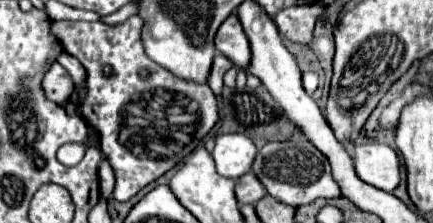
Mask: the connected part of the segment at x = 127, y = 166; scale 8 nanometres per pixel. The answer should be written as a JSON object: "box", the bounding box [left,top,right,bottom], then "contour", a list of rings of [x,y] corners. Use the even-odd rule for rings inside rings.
{"box":[51,16,219,202],"contour":[[[139,16],[127,18],[123,24],[117,24],[117,26],[107,26],[103,22],[65,20],[51,22],[51,32],[61,40],[65,52],[69,52],[71,56],[77,56],[77,60],[89,72],[89,82],[87,82],[89,92],[85,102],[81,104],[81,116],[89,124],[93,124],[99,132],[101,150],[115,172],[113,198],[119,202],[127,202],[143,186],[157,180],[161,174],[171,170],[175,164],[179,164],[187,154],[191,154],[219,118],[215,94],[207,84],[181,80],[169,70],[165,70],[163,66],[153,64],[147,58],[141,46],[141,26],[143,26],[143,20]],[[105,64],[111,66],[111,74],[103,72]],[[143,70],[149,72],[145,78],[141,76]]]}

